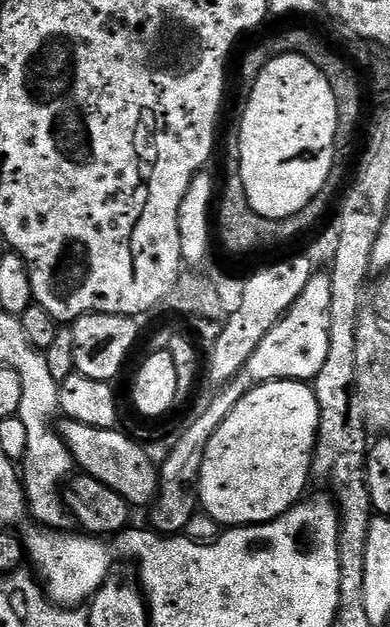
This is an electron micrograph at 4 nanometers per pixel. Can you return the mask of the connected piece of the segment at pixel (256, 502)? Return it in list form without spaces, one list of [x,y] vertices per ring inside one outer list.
[[[276,380],[266,384],[258,384],[251,389],[244,398],[223,418],[219,430],[211,438],[211,442],[205,447],[205,457],[203,458],[203,470],[201,471],[201,498],[200,507],[219,526],[252,526],[255,524],[266,524],[275,518],[279,518],[284,512],[289,511],[294,504],[298,503],[306,495],[305,483],[310,483],[311,469],[313,467],[313,449],[317,446],[317,427],[321,421],[321,411],[319,402],[312,387],[304,380]]]

